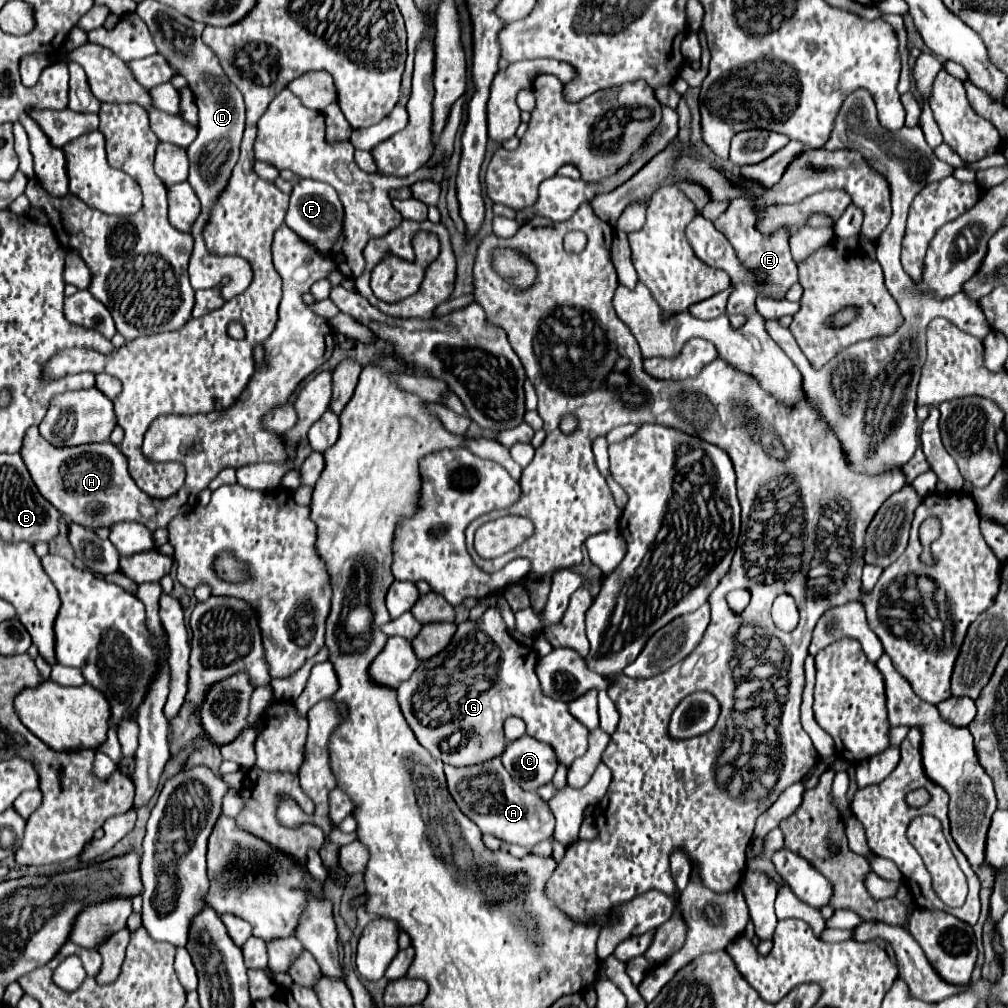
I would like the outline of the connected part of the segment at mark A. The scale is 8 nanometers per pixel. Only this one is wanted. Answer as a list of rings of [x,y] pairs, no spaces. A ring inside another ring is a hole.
[[[500,759],[480,763],[476,767],[444,767],[448,791],[460,811],[472,819],[482,833],[490,833],[504,843],[520,845],[532,849],[538,841],[550,839],[554,833],[554,819],[548,803],[544,803],[536,793],[520,789]]]

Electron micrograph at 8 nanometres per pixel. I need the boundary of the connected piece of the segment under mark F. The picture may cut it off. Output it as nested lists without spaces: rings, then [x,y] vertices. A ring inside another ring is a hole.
[[[300,179],[294,183],[292,195],[290,195],[290,207],[286,211],[286,219],[284,223],[302,239],[316,243],[316,249],[328,253],[332,243],[336,241],[336,237],[340,235],[340,227],[342,227],[342,203],[336,195],[336,191],[322,183],[322,181],[312,181],[312,179]]]

